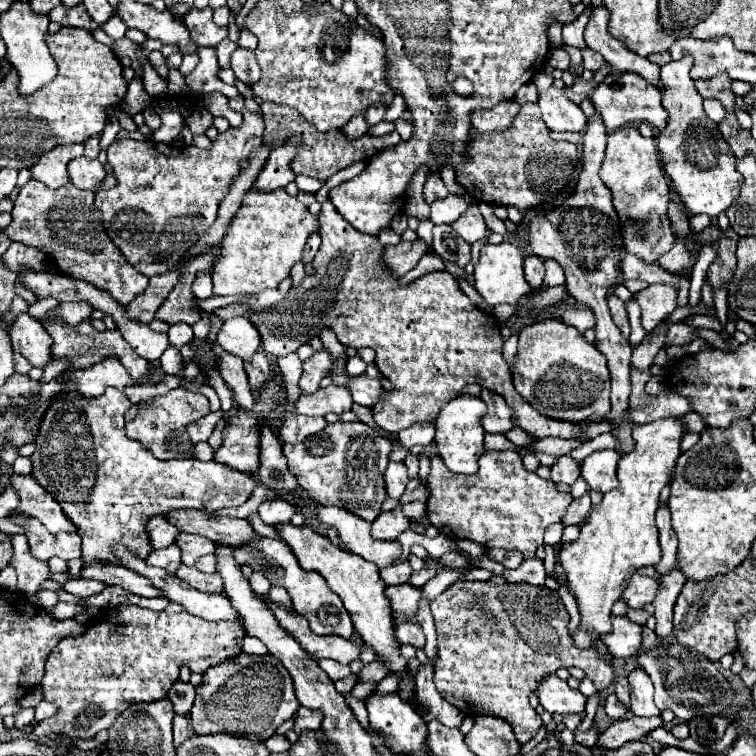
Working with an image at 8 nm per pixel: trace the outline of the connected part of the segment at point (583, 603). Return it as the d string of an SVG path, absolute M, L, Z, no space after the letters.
M675 417L635 425L635 447L625 453L617 465L619 487L605 493L603 501L591 509L589 519L581 527L579 539L575 543L563 545L559 551L559 561L567 571L569 589L577 599L581 615L579 627L571 639L581 649L593 647L595 641L611 633L613 603L623 595L621 591L627 587L627 579L631 579L633 571L643 565L657 565L661 559L655 511L659 505L661 489L673 479L685 431L687 425Z

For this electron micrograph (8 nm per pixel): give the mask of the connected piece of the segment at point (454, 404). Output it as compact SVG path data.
M459 395L441 407L439 417L435 421L435 429L437 429L435 443L439 447L439 455L443 457L449 471L465 473L465 475L477 471L477 461L485 453L485 441L483 441L485 431L481 425L483 415L487 413L485 409L487 409L487 405L475 395Z

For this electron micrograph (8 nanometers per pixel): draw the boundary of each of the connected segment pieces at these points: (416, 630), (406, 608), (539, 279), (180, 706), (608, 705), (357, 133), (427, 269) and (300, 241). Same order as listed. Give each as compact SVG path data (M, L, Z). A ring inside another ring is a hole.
M401 621L397 623L397 639L401 645L413 645L417 649L421 649L425 645L425 635L423 635L423 629L419 623L411 623L411 621Z
M403 583L397 587L387 587L385 595L387 595L393 611L399 611L405 615L417 615L419 599L421 599L421 591L417 587Z
M529 255L525 257L525 279L529 281L531 287L541 287L543 285L543 277L545 277L545 265L543 259L537 255Z
M175 681L175 685L173 685L171 691L167 693L167 697L171 699L175 713L179 713L179 715L187 715L187 713L191 711L193 699L195 699L195 687L193 687L191 683Z
M611 691L611 693L607 695L607 699L605 699L605 711L607 711L607 715L613 717L613 719L623 719L625 713L627 713L627 709L623 707L623 703L617 699L617 695L615 695L613 691Z
M355 115L355 119L351 119L351 121L343 127L343 133L345 133L345 137L347 137L347 139L355 141L355 139L363 137L363 135L367 133L367 129L369 129L369 125L365 123L363 115Z
M423 255L421 261L419 261L407 275L403 275L403 277L399 279L399 285L409 285L411 281L415 281L415 279L427 275L427 273L441 271L441 269L443 269L443 261L441 261L439 257L435 257L435 255Z
M285 189L271 193L249 191L231 221L221 245L221 259L213 265L213 293L215 295L243 295L275 289L291 267L301 261L307 239L319 231L319 221L309 209L291 197Z

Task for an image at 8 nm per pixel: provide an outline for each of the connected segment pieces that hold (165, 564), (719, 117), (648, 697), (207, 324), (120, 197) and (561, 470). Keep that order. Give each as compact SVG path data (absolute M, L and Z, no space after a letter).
M173 543L171 547L151 551L151 555L147 557L147 563L151 563L151 565L159 565L159 567L167 569L167 571L173 575L173 573L179 569L179 565L181 565L179 547L175 547L175 543Z
M705 99L705 113L715 123L721 123L723 119L727 119L727 111L723 111L723 105L719 101L715 101L715 99L713 101L711 99Z
M635 669L629 673L631 683L631 711L639 717L661 715L657 705L653 703L653 683L643 669Z
M209 317L209 319L199 319L199 321L193 325L195 339L197 339L197 341L205 341L205 335L209 333L209 329L211 329L211 317Z
M247 109L243 113L243 125L239 129L229 127L213 141L213 149L199 149L195 145L189 147L173 147L155 141L137 141L137 139L119 139L113 141L107 149L107 161L113 167L113 175L117 185L109 191L95 193L95 207L101 211L103 227L115 247L125 255L125 259L143 275L155 277L171 271L175 263L195 245L203 235L207 235L211 223L215 223L215 215L219 211L219 203L225 199L235 175L239 175L239 163L249 159L253 151L263 145L263 119L257 113Z
M563 455L563 457L557 457L557 461L551 465L551 479L571 485L573 481L577 481L579 471L581 471L581 465L571 455Z

